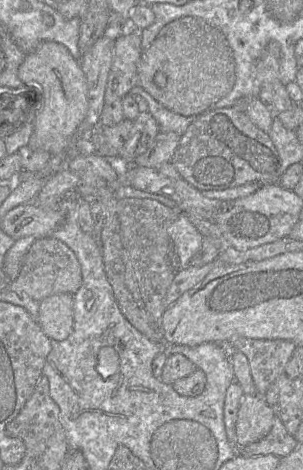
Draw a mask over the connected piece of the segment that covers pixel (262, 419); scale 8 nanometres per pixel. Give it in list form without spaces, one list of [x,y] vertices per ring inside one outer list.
[[[244,394],[235,425],[238,448],[264,438],[271,431],[274,417],[264,397]]]

